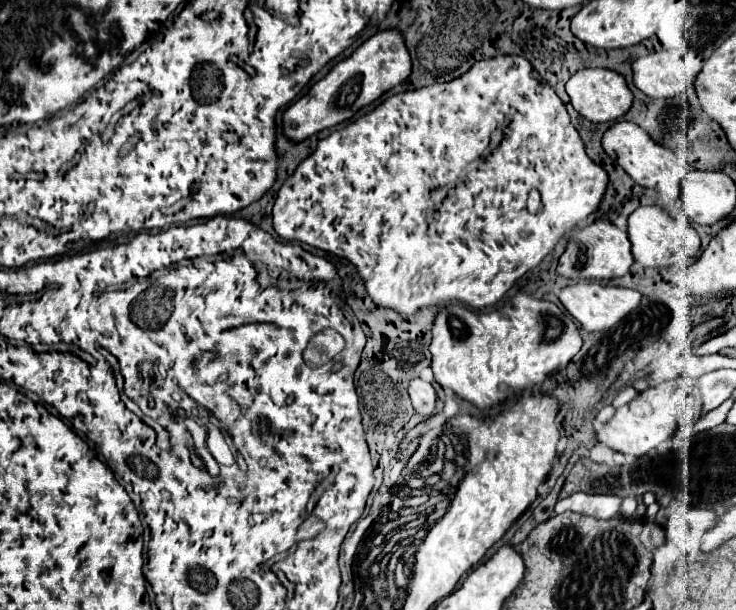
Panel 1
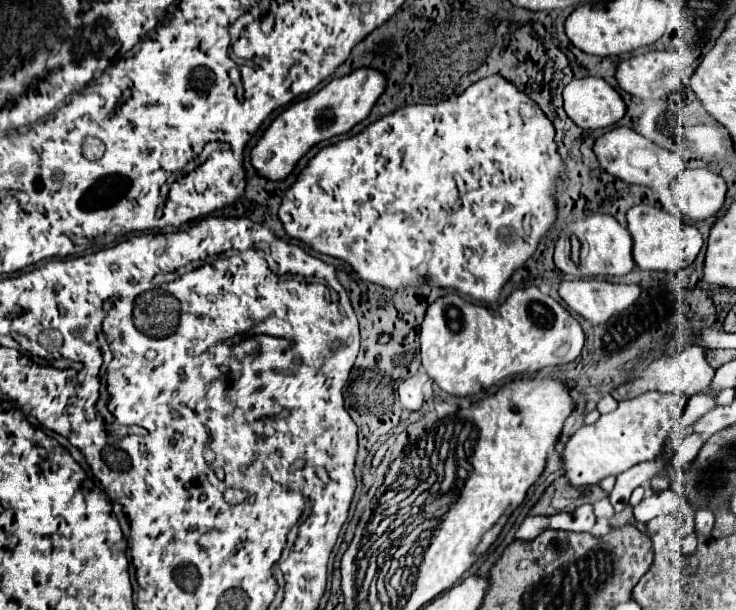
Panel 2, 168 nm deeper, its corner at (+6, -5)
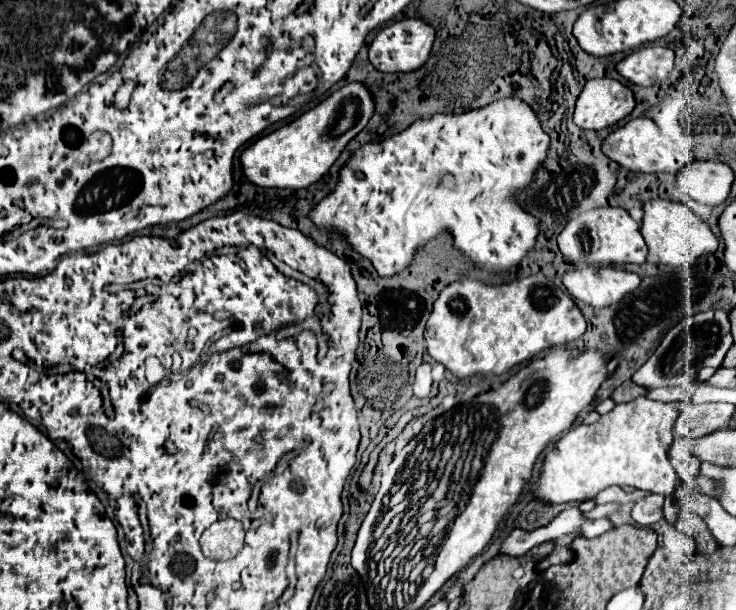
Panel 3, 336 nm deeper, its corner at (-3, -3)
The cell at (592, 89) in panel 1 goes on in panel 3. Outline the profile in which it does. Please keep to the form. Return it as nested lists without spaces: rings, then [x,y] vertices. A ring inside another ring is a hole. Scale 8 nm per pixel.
[[[588,80],[576,100],[574,122],[584,130],[602,130],[624,120],[634,106],[632,90],[618,80]]]

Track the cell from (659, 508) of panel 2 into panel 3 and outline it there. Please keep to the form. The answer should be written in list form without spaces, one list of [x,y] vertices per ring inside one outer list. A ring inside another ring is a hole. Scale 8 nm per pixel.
[[[650,494],[650,496],[636,502],[636,506],[632,510],[632,518],[636,520],[638,526],[650,526],[650,524],[664,518],[662,508],[664,508],[664,496],[662,494]]]

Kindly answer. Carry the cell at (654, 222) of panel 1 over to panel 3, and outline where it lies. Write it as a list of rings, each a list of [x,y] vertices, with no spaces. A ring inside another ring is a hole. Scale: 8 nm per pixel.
[[[648,200],[644,204],[644,218],[640,232],[648,244],[650,254],[660,262],[668,266],[690,266],[696,264],[696,260],[704,252],[714,252],[718,248],[718,240],[708,228],[704,220],[700,220],[686,204],[682,202],[670,202],[670,200]]]

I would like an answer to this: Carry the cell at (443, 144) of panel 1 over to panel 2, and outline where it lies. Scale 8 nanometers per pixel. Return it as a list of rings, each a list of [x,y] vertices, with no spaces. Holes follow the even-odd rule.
[[[489,76],[479,80],[477,84],[471,84],[455,100],[445,100],[435,106],[433,104],[403,106],[393,114],[373,122],[361,134],[353,138],[345,138],[335,146],[321,148],[319,154],[313,160],[309,160],[307,168],[301,172],[297,182],[287,190],[283,204],[279,208],[279,218],[283,222],[285,232],[291,238],[303,240],[305,244],[309,244],[313,250],[321,254],[349,262],[361,280],[381,284],[389,290],[399,290],[399,286],[429,282],[431,286],[439,286],[439,288],[451,286],[475,300],[495,302],[509,276],[517,268],[521,268],[525,260],[537,250],[541,236],[557,220],[557,204],[553,200],[553,188],[561,180],[561,168],[563,168],[563,160],[557,154],[555,128],[547,120],[547,116],[541,114],[541,108],[537,108],[535,102],[523,92],[519,92],[511,82],[503,80],[501,76]]]

